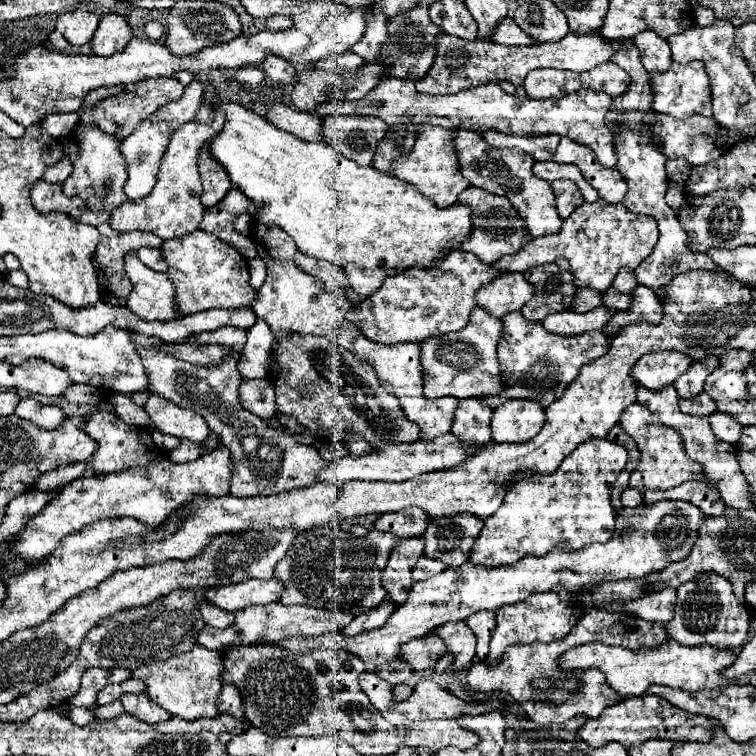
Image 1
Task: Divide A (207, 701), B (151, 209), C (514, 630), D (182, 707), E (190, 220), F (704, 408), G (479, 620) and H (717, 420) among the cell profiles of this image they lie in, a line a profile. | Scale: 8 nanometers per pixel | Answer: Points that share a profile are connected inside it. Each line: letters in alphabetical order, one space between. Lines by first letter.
A D
B E
C
F
G
H

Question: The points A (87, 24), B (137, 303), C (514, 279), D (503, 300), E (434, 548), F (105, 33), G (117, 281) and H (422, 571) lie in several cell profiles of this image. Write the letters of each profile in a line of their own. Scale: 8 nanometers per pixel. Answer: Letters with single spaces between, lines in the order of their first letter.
A
B
C D
E
F
G
H

